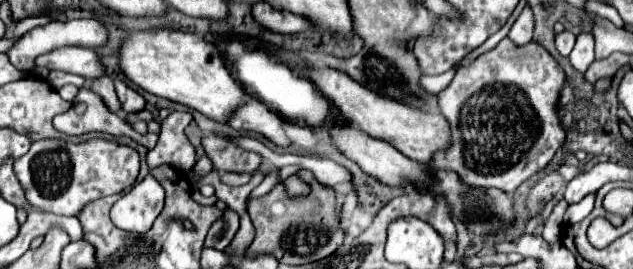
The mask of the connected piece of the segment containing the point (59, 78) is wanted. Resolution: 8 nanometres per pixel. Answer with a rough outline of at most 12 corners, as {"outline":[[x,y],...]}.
{"outline":[[50,71],[48,83],[60,89],[66,83],[82,87],[84,79],[72,73]]}

